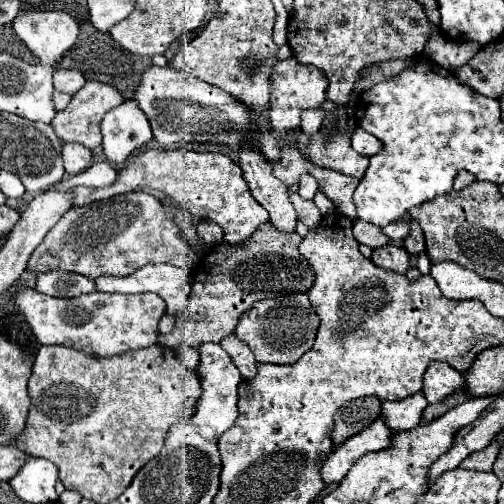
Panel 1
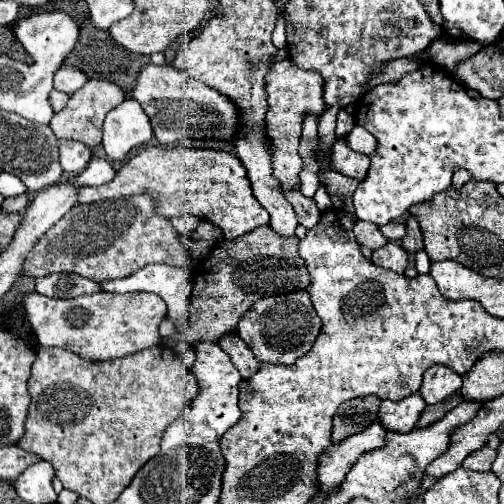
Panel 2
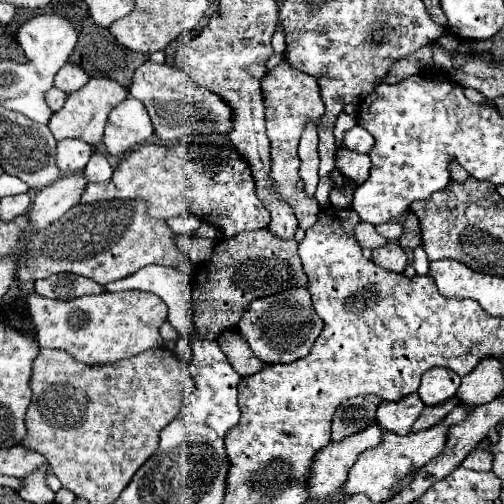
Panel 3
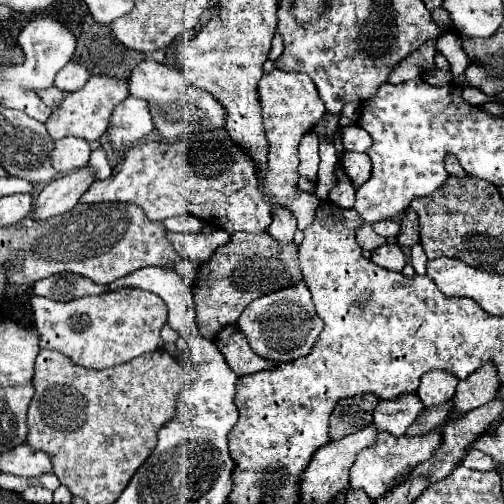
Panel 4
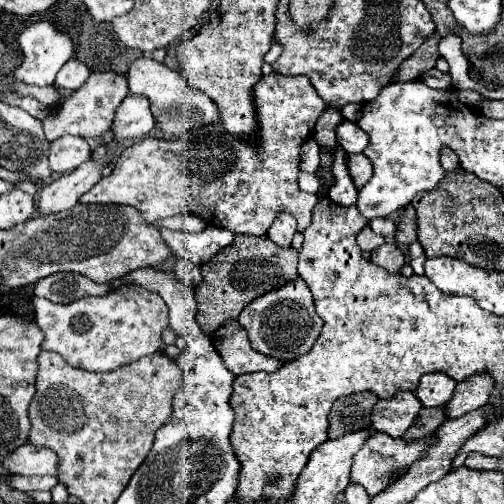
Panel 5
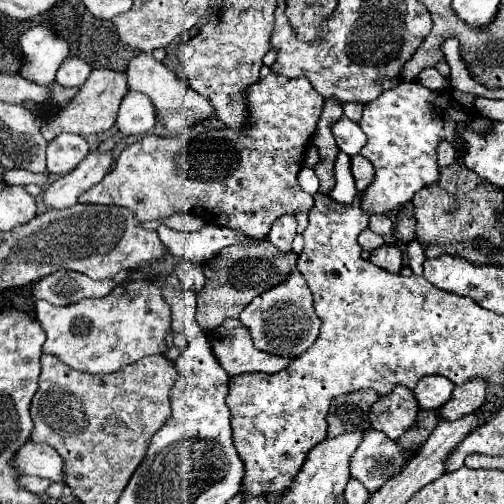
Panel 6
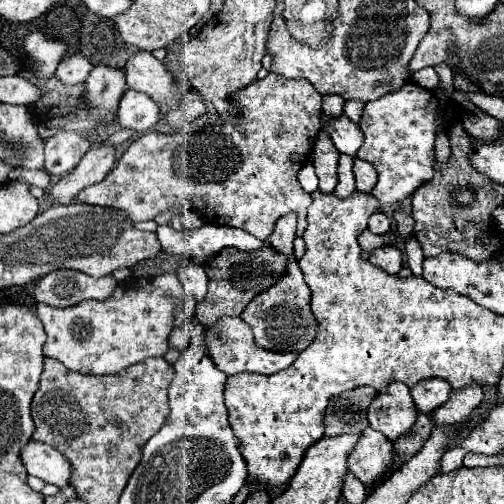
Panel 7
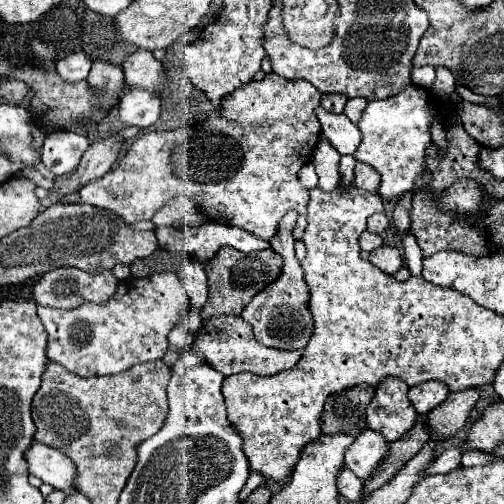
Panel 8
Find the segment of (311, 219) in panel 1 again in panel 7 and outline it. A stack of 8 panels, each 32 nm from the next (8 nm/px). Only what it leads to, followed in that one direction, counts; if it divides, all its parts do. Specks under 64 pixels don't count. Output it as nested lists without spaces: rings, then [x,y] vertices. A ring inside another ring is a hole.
[[[270,72],[264,80],[256,80],[234,92],[230,98],[230,104],[236,108],[234,122],[216,120],[196,134],[142,134],[128,146],[118,164],[106,174],[102,182],[92,184],[78,194],[78,202],[126,212],[128,220],[132,222],[152,220],[164,208],[172,208],[172,204],[190,204],[194,210],[206,210],[206,222],[236,226],[260,240],[266,240],[274,232],[274,224],[280,216],[294,210],[298,214],[298,236],[302,236],[306,230],[306,210],[312,198],[300,186],[296,174],[308,162],[314,140],[320,132],[320,100],[322,96],[308,80],[288,80]]]

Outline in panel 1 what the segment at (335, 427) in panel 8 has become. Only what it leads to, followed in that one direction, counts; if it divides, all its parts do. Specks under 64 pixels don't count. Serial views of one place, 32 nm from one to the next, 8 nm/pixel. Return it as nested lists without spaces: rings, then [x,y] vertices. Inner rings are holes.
[[[366,396],[342,404],[334,416],[332,442],[340,446],[346,438],[368,428],[378,416],[380,416],[380,400],[374,396]]]

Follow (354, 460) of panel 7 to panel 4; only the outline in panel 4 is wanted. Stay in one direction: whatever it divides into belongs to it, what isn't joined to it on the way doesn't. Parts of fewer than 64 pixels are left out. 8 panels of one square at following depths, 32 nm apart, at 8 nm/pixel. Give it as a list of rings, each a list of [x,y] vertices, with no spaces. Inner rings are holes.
[[[432,430],[430,434],[424,436],[388,436],[388,432],[380,432],[376,436],[376,442],[372,446],[366,446],[364,450],[358,452],[352,470],[350,470],[350,486],[352,488],[362,488],[372,500],[376,500],[376,496],[382,496],[384,492],[388,492],[388,488],[392,488],[392,484],[400,484],[400,480],[404,480],[404,476],[408,476],[408,472],[420,464],[420,460],[426,460],[428,456],[432,456],[434,448],[440,446],[440,430]]]

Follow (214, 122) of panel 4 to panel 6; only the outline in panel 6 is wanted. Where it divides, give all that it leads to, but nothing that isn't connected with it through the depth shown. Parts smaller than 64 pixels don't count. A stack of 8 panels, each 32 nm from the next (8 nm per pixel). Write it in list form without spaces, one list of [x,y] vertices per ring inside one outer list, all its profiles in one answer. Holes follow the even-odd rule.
[[[140,52],[138,56],[134,56],[134,58],[128,62],[126,76],[128,76],[128,88],[134,90],[134,92],[146,94],[146,96],[154,102],[156,112],[158,112],[158,118],[162,120],[162,124],[164,124],[164,126],[168,128],[168,132],[172,132],[172,134],[182,134],[184,128],[194,126],[198,120],[208,118],[208,116],[214,114],[214,108],[212,108],[212,104],[208,104],[208,98],[200,96],[200,94],[194,92],[192,88],[186,88],[186,86],[182,84],[182,80],[180,80],[172,70],[168,70],[162,62],[154,60],[152,54]]]

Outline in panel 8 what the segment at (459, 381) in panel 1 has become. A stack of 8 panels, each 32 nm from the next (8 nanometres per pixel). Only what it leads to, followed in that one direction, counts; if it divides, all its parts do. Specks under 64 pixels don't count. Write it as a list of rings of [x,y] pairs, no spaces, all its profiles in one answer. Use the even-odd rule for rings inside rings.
[[[434,380],[416,384],[408,392],[408,400],[412,402],[418,414],[428,414],[432,408],[440,406],[446,400],[446,396],[448,396],[448,388],[444,388],[444,384]]]

